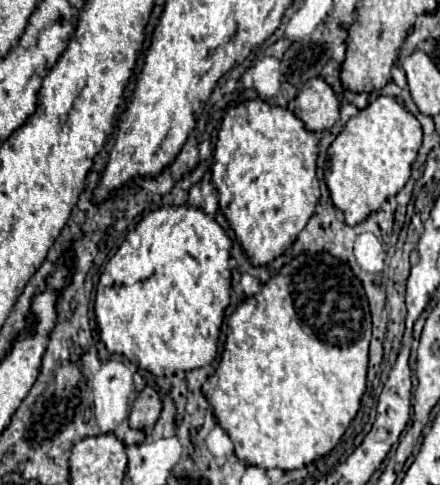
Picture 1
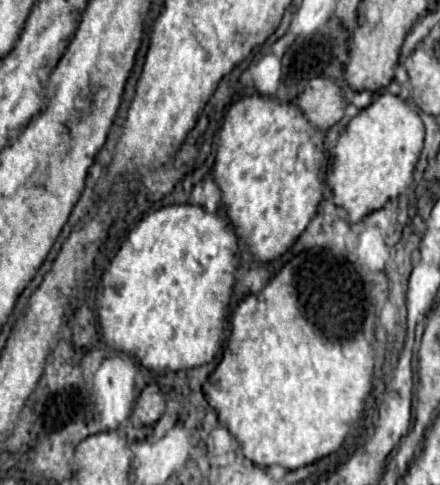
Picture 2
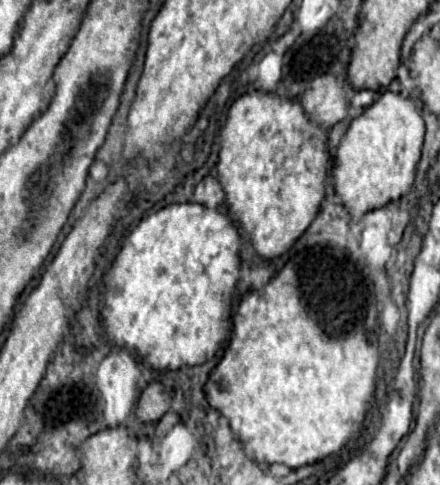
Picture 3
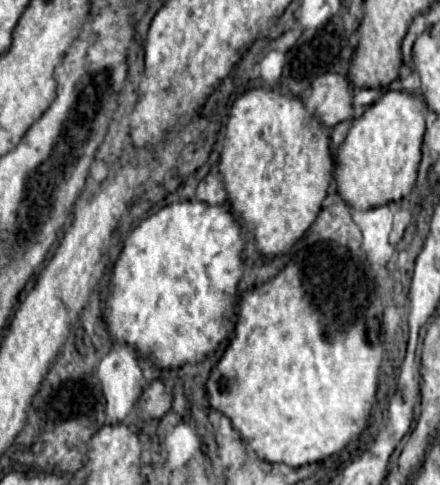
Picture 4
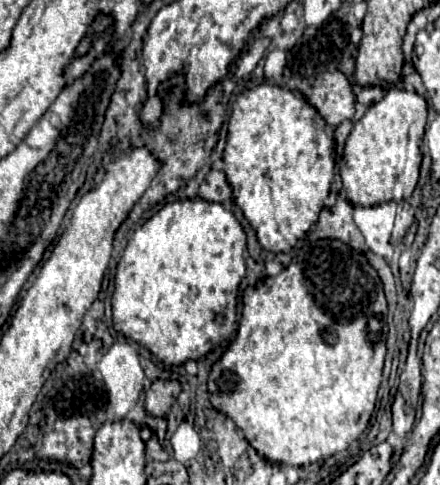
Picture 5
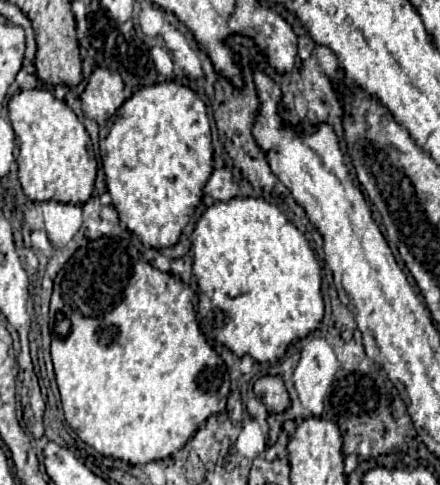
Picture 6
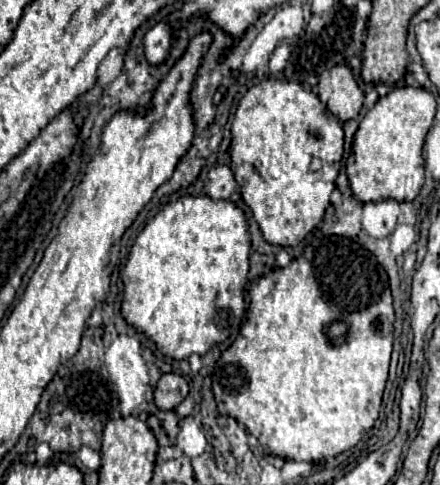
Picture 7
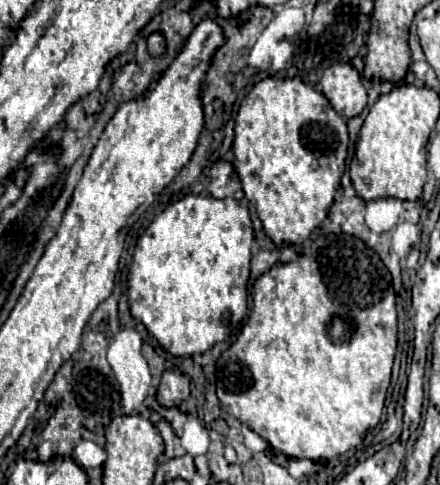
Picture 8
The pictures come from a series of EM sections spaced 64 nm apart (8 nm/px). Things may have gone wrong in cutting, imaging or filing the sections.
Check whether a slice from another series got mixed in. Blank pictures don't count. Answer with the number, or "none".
none

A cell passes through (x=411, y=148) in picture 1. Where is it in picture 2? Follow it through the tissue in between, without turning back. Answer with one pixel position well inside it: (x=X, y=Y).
(x=373, y=160)

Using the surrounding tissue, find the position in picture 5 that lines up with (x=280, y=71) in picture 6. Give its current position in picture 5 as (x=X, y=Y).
(x=159, y=71)

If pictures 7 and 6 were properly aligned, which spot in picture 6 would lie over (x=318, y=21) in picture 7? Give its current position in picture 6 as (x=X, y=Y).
(x=121, y=21)

